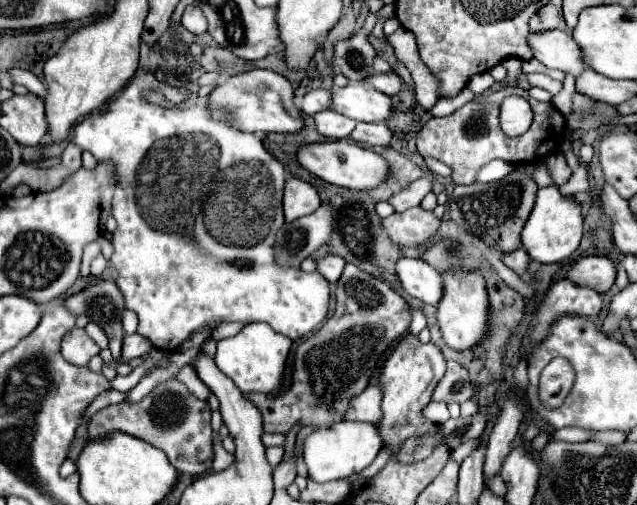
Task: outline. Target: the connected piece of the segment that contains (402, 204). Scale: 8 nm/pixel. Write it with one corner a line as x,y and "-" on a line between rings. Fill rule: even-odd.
422,177
422,179
416,179
414,183
410,183
406,189
394,193
394,195
388,199
388,203
394,207
396,213
402,213
402,211
406,211
406,209
418,207
420,201
424,199
424,195
430,193
430,191
432,191
432,179

